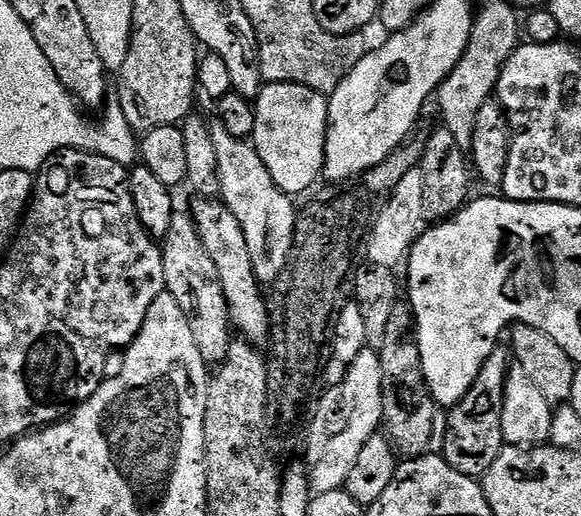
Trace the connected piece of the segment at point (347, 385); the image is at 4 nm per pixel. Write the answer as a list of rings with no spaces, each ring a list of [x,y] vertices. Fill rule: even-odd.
[[[365,350],[354,358],[338,386],[328,388],[315,405],[312,433],[308,436],[308,482],[313,493],[339,492],[350,470],[358,462],[358,454],[370,438],[377,435],[383,418],[382,366],[375,351]],[[377,427],[377,428],[376,428]]]

